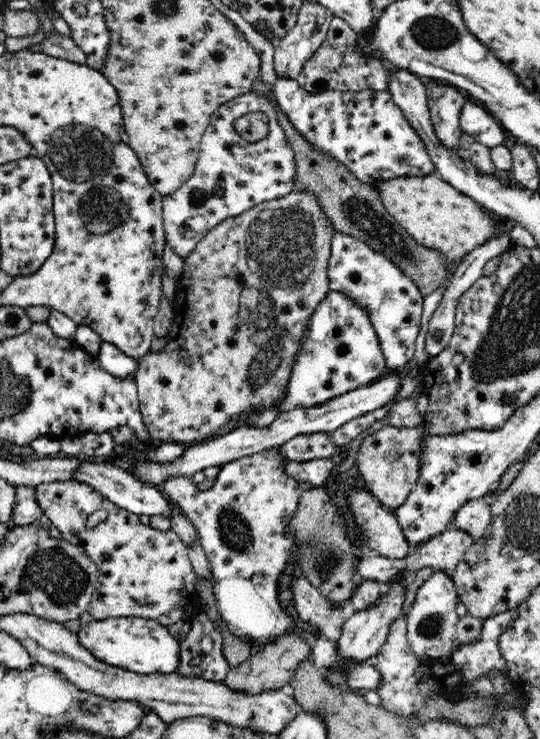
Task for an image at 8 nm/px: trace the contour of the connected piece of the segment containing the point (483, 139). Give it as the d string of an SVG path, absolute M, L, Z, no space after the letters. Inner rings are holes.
M466 101L460 113L459 125L467 142L480 143L488 149L504 142L506 130L484 107Z

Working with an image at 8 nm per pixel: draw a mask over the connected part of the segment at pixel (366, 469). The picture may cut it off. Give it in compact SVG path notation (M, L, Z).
M423 426L416 428L384 427L371 431L370 436L362 440L356 454L355 464L362 474L365 485L379 500L384 508L393 512L408 499L412 488L420 478L420 452L427 431Z

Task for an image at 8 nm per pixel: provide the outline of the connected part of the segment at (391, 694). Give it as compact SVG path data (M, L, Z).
M519 609L502 611L496 616L490 616L483 621L481 638L456 647L450 654L446 654L441 660L419 658L410 649L407 642L407 625L400 620L394 621L389 628L388 639L378 650L376 656L372 656L368 663L380 673L380 686L376 692L381 697L380 706L402 717L414 715L420 711L425 700L430 696L439 695L451 700L458 700L458 693L474 679L479 679L488 671L502 671L507 675L507 662L500 653L499 641L508 630L508 626L518 618Z

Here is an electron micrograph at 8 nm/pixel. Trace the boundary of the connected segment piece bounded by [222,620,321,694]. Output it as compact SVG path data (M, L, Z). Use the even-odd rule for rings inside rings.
M300 620L295 624L295 631L283 634L276 639L276 642L258 646L258 652L254 656L249 656L244 662L230 667L222 683L232 690L250 694L281 689L294 676L298 664L302 660L310 658L312 652L309 639L320 635L320 627L316 627L314 623Z

